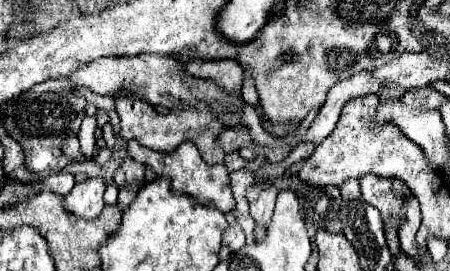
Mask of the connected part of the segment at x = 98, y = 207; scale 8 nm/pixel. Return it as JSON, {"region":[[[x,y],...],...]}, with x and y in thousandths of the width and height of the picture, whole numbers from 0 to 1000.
{"region":[[[193,657],[189,672],[176,672],[144,723],[144,768],[193,812],[216,804],[233,760],[229,708],[233,708],[233,672],[224,657]]]}

